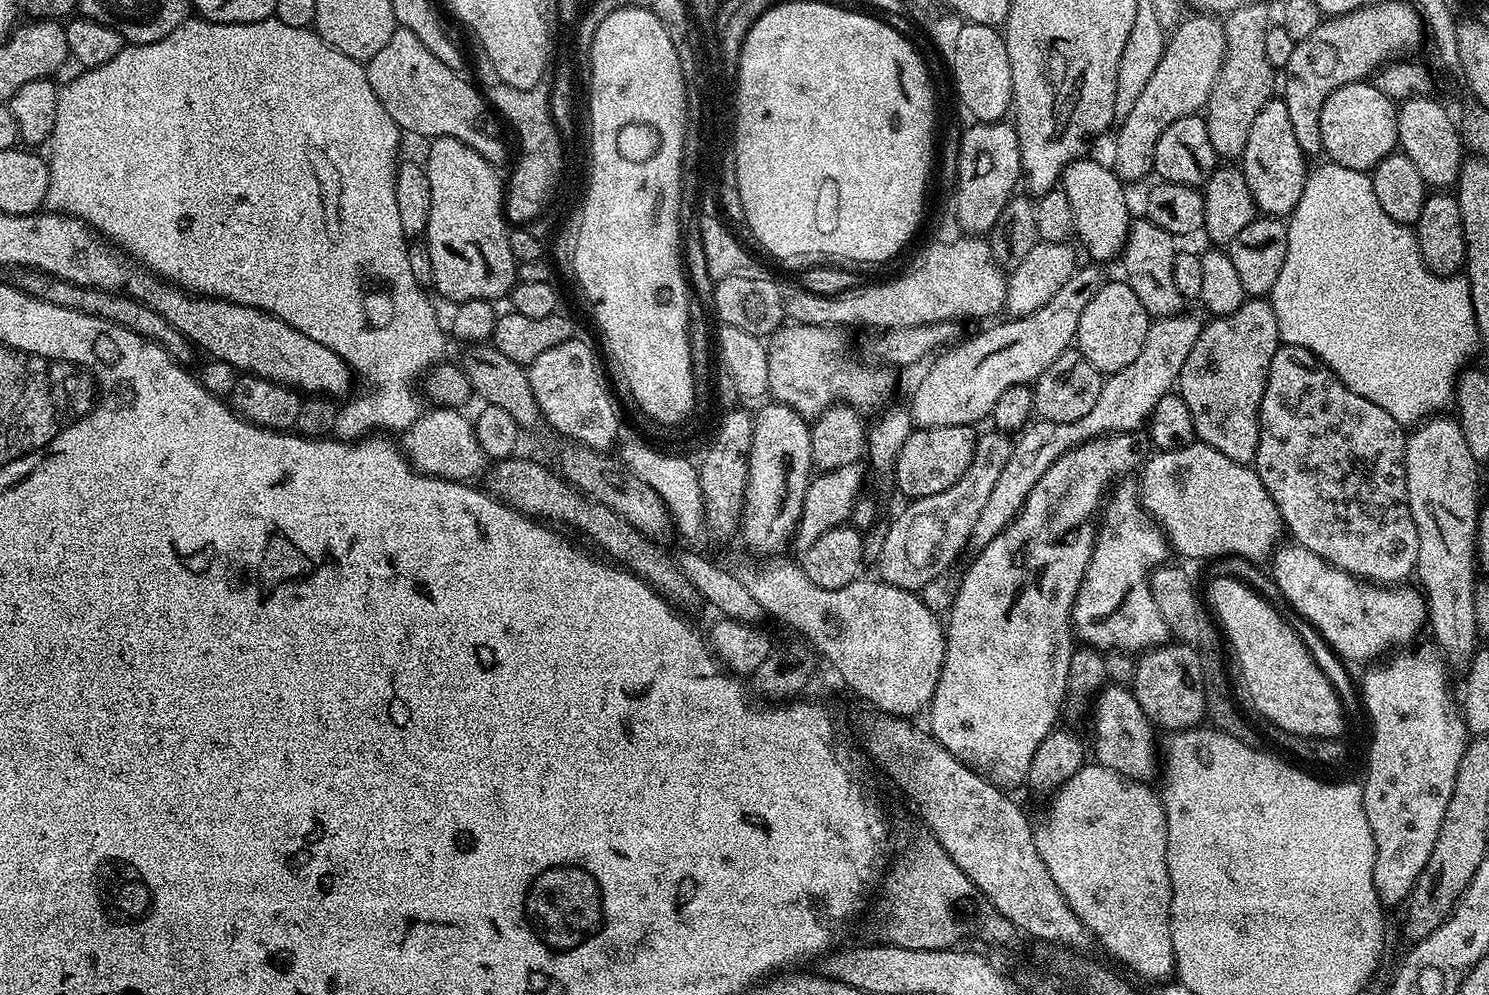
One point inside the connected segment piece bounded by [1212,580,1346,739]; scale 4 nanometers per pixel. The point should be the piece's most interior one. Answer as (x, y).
(1285, 684)

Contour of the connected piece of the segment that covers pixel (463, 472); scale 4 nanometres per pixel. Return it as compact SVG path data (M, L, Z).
M436 406L431 410L433 412L423 411L418 422L402 434L402 451L408 463L421 476L437 476L443 480L468 482L473 479L471 476L483 473L486 457L476 437L475 423L469 417L467 420L456 406Z

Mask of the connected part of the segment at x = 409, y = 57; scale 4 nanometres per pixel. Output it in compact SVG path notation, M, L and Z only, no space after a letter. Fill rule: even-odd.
M397 27L390 42L386 42L386 46L382 46L382 50L378 50L378 54L367 61L366 71L374 94L378 94L382 106L386 106L386 114L390 114L390 118L394 118L394 122L405 133L413 132L416 136L428 136L427 138L449 136L482 154L486 162L497 166L503 166L507 162L508 144L500 129L501 121L482 95L481 89L479 92L470 81L463 80L460 72L450 70L450 66L438 62L438 58L434 58L434 54L430 54L430 50L426 50L422 42L418 42L417 36L410 34L410 30Z

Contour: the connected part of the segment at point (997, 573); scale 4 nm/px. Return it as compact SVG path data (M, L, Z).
M1109 434L1106 436L1098 436L1095 440L1087 440L1085 444L1080 444L1076 448L1069 448L1067 452L1062 453L1058 459L1050 466L1050 470L1046 470L1046 474L1042 474L1042 478L1038 478L1038 482L1034 486L1034 490L1030 490L1030 494L1026 498L1026 502L1020 508L1020 511L1016 513L1016 519L1012 521L1011 524L1005 528L1002 534L998 534L991 542L986 545L981 552L975 553L971 558L972 565L964 572L964 577L960 580L960 585L957 583L954 588L954 595L952 598L952 606L948 609L946 613L946 654L944 655L944 665L942 666L942 674L938 678L938 686L934 690L934 698L929 702L926 709L926 717L928 716L928 724L926 723L927 731L930 733L939 744L942 745L946 750L950 750L950 754L954 754L954 758L958 758L966 765L967 768L972 768L979 774L982 778L986 778L994 786L1005 790L1013 790L1021 783L1022 785L1027 781L1028 771L1030 770L1030 762L1034 762L1034 753L1038 751L1038 746L1042 743L1042 738L1046 738L1046 734L1050 734L1053 728L1057 727L1058 721L1056 720L1060 716L1060 707L1064 704L1064 696L1069 695L1068 691L1068 679L1070 678L1070 658L1072 657L1074 651L1074 629L1072 626L1072 607L1076 601L1076 595L1078 590L1082 586L1082 578L1086 574L1086 566L1090 562L1092 557L1092 551L1096 545L1096 530L1098 527L1097 516L1101 511L1102 505L1105 503L1106 497L1109 495L1110 489L1119 481L1121 478L1119 476L1124 476L1132 467L1136 464L1136 444L1132 441L1133 437L1128 434Z

